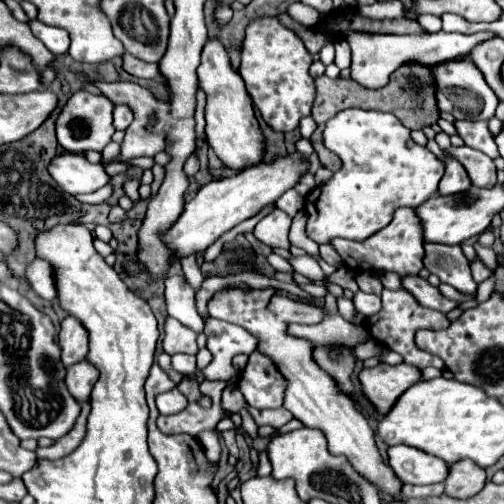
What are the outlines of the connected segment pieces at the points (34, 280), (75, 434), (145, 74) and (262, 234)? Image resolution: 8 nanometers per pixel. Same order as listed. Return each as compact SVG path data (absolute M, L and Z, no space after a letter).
M34 260L26 268L26 278L30 280L32 288L46 300L56 300L56 288L52 278L52 268L44 260Z
M84 404L82 406L82 412L80 412L80 416L78 416L78 420L74 424L74 428L68 434L64 434L62 438L58 438L52 446L48 446L48 448L36 448L36 454L40 458L48 458L48 460L62 458L62 456L70 454L80 444L80 440L86 434L86 418L88 418L88 412L90 412L90 404Z
M124 54L124 68L126 72L130 72L136 78L156 78L160 74L158 64L148 64L148 62L140 62L138 58Z
M274 208L266 218L262 218L256 228L254 228L254 236L264 242L270 248L282 248L288 250L290 242L288 242L288 230L290 230L290 222L292 218L288 218L282 210Z

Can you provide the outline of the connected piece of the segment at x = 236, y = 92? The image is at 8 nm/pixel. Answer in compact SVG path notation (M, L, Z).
M210 40L204 46L202 62L198 66L198 78L208 100L206 102L206 138L210 148L230 170L242 170L242 168L260 164L266 152L266 140L264 140L262 128L256 120L252 100L244 88L244 82L240 74L232 70L228 52L218 40Z

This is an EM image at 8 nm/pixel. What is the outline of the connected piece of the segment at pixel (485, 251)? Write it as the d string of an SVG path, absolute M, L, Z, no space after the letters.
M474 242L474 250L476 250L476 254L478 254L478 258L486 264L486 266L490 266L490 269L494 271L497 268L497 262L494 260L494 250L492 248L486 248L486 246L482 246L480 242Z

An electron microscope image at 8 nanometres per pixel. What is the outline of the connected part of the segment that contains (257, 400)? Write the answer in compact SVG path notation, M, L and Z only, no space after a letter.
M260 352L248 356L248 364L240 374L238 388L252 408L280 408L284 398L284 378L272 360Z

